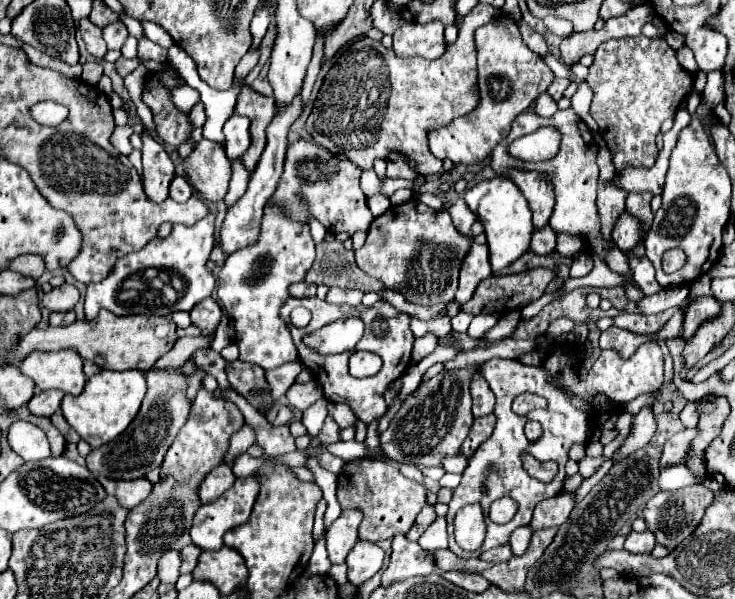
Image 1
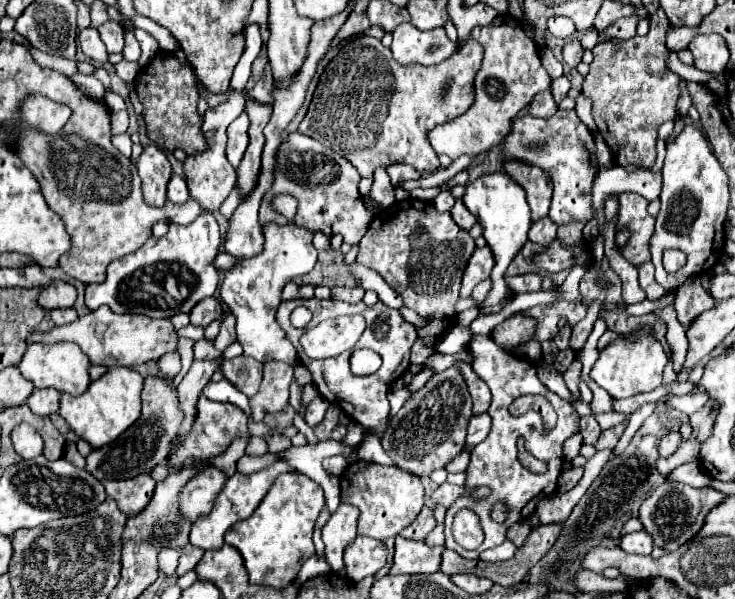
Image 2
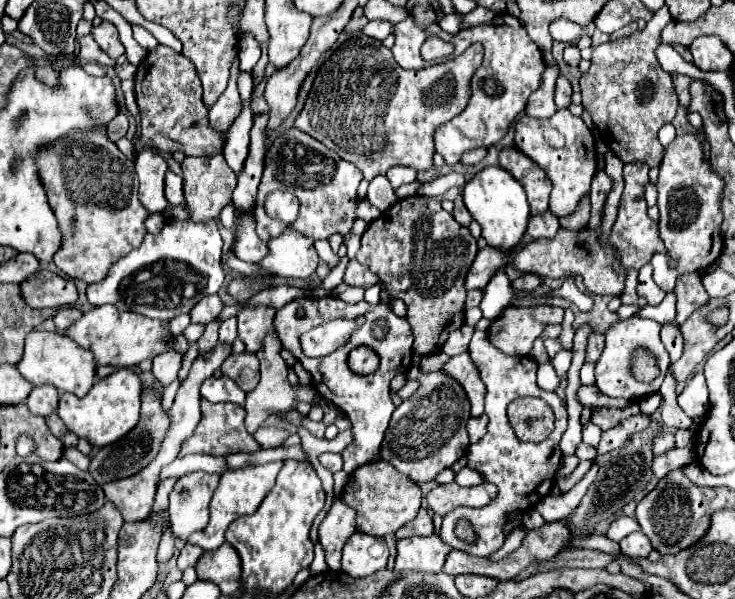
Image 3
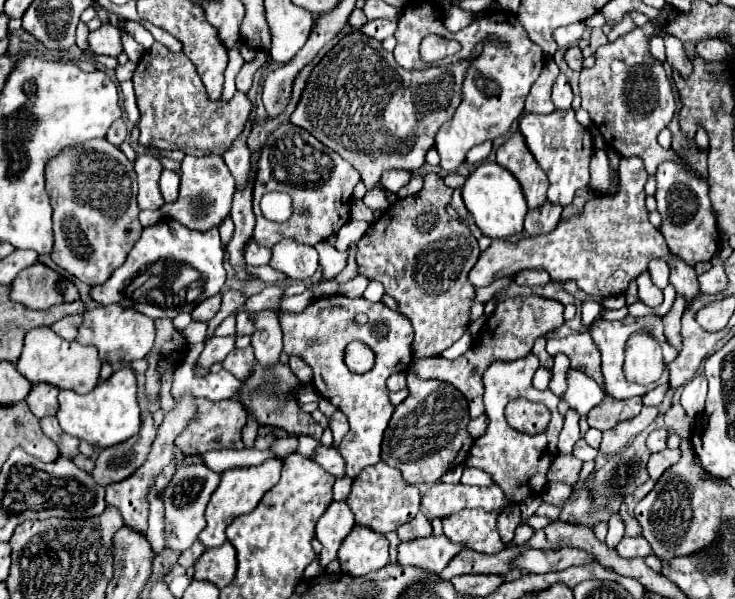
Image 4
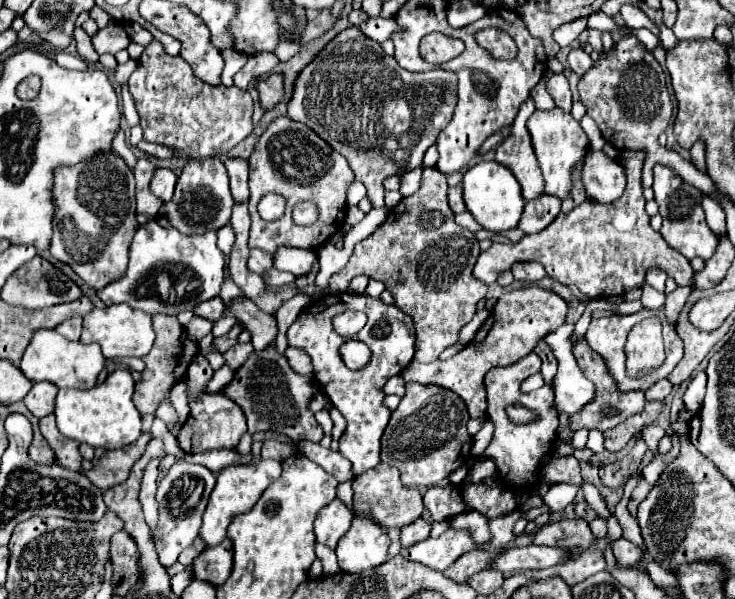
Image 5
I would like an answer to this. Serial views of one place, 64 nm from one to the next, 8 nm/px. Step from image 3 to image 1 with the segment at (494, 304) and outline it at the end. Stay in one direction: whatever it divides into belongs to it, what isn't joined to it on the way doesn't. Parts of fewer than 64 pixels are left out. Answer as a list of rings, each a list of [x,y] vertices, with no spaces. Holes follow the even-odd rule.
[[[496,176],[492,180],[482,180],[476,186],[466,190],[464,200],[470,210],[476,210],[476,218],[484,226],[494,272],[500,272],[530,248],[530,234],[534,230],[532,212],[528,208],[524,194],[516,188],[516,184],[510,182],[510,178]]]

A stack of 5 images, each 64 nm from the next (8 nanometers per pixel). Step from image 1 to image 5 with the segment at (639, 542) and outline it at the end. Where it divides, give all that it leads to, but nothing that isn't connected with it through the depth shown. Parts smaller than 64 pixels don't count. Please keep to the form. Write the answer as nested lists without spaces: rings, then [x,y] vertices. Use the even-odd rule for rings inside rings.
[[[626,538],[616,540],[616,542],[614,542],[614,546],[612,546],[612,552],[614,552],[614,558],[616,558],[618,566],[622,566],[622,568],[636,564],[636,562],[640,560],[640,556],[642,556],[640,548],[638,548],[636,544],[628,542]]]

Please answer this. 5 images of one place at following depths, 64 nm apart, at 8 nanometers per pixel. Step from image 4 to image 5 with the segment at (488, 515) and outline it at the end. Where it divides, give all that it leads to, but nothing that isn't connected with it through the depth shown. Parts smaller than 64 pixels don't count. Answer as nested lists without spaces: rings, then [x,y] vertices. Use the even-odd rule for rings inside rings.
[[[464,512],[460,516],[454,516],[450,520],[452,528],[466,528],[472,532],[472,538],[476,540],[476,544],[484,544],[490,540],[490,532],[488,532],[488,518],[480,512]]]

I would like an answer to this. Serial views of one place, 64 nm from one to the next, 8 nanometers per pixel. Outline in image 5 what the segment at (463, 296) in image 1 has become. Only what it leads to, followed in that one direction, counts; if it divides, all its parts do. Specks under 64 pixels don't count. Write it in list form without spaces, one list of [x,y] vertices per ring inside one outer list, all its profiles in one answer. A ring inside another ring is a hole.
[[[622,152],[620,164],[626,168],[628,184],[624,194],[610,204],[598,204],[584,200],[572,210],[572,214],[558,214],[556,220],[544,228],[544,232],[528,234],[518,244],[494,242],[486,252],[478,256],[474,276],[486,284],[496,282],[498,274],[510,270],[516,260],[540,262],[548,276],[554,280],[576,286],[588,298],[620,296],[632,288],[642,288],[644,276],[650,268],[662,268],[680,286],[692,286],[692,266],[688,260],[670,248],[660,232],[652,230],[650,218],[644,210],[644,196],[640,186],[640,174],[646,154],[644,152]]]

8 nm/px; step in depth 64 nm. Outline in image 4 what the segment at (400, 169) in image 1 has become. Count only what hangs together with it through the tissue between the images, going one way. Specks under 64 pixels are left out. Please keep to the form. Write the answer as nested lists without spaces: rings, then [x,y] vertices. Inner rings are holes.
[[[390,170],[382,176],[382,184],[386,190],[390,192],[398,192],[408,180],[410,180],[410,172],[404,172],[404,170]]]

